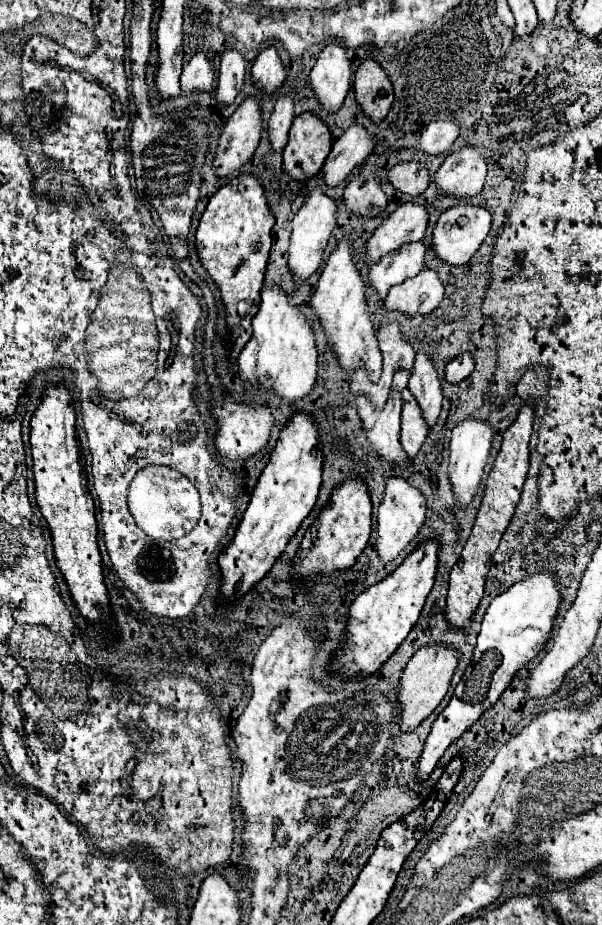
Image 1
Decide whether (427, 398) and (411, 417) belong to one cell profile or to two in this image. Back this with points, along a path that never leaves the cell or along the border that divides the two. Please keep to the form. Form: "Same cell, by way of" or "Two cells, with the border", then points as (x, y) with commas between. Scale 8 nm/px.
Two cells, with the border (408, 388), (416, 402), (420, 405), (421, 413), (424, 415), (424, 420), (430, 430)

